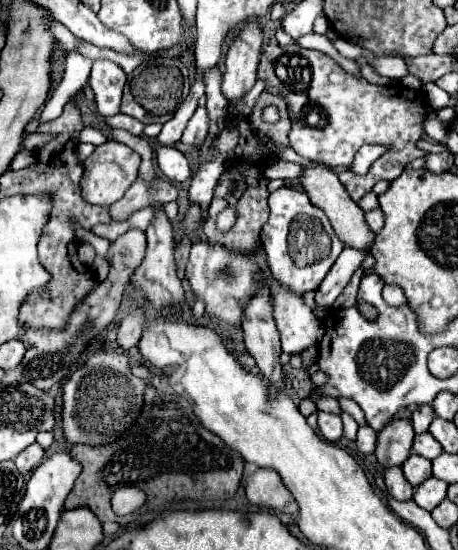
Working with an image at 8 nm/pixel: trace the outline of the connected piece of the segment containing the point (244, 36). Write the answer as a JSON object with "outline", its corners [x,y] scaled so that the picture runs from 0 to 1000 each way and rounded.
{"outline":[[[541,40],[502,80],[493,98],[493,131],[485,145],[485,175],[498,185],[528,182],[559,149],[559,120],[572,87],[572,47]]]}

